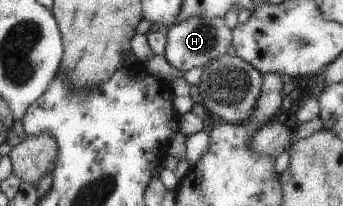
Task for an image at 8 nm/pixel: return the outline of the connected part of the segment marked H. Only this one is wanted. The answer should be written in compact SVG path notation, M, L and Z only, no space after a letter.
M190 16L190 18L173 25L168 32L165 32L165 36L167 44L164 58L171 67L186 72L194 67L203 67L224 56L233 46L234 32L228 28L224 17L198 18L198 16Z

